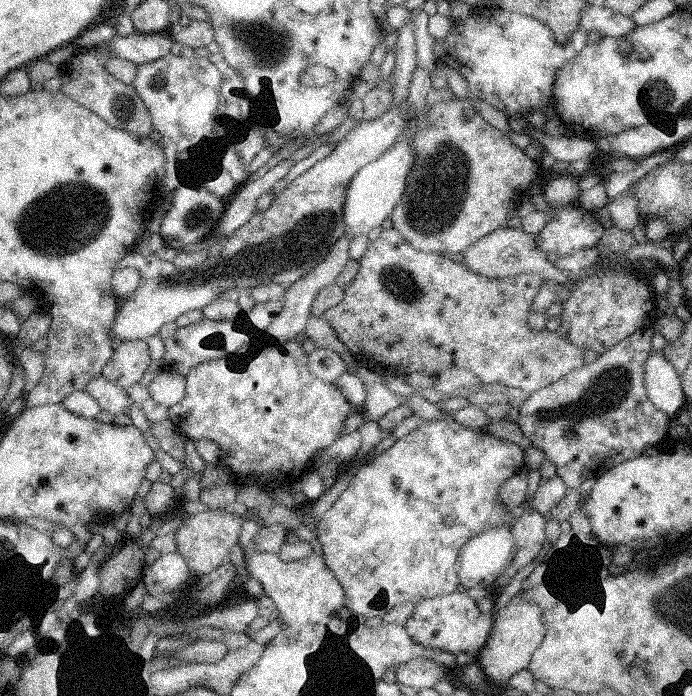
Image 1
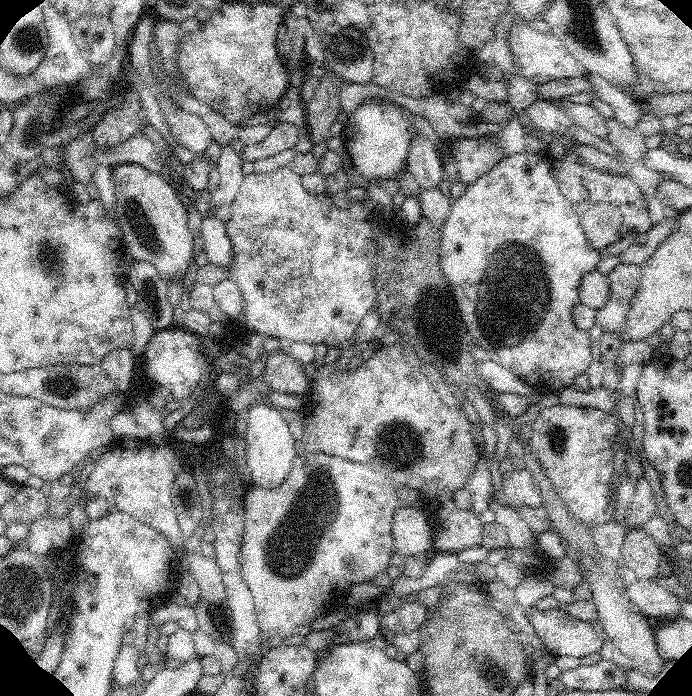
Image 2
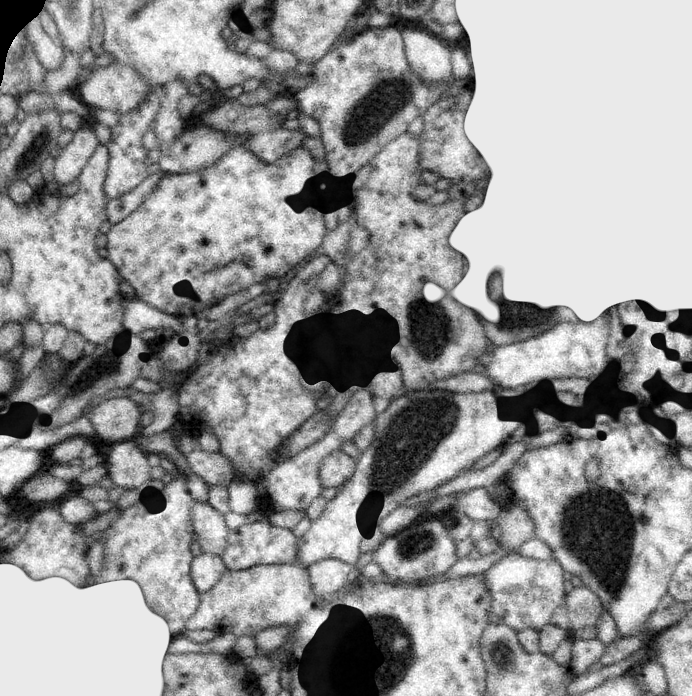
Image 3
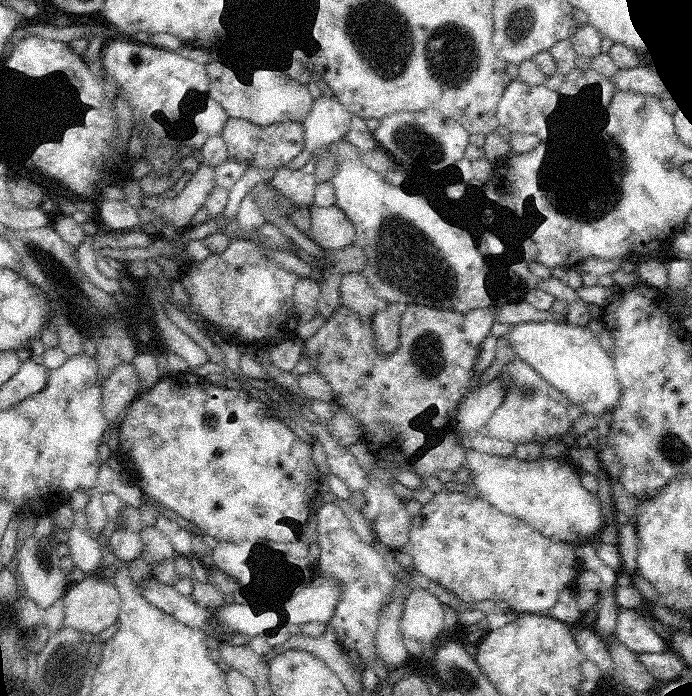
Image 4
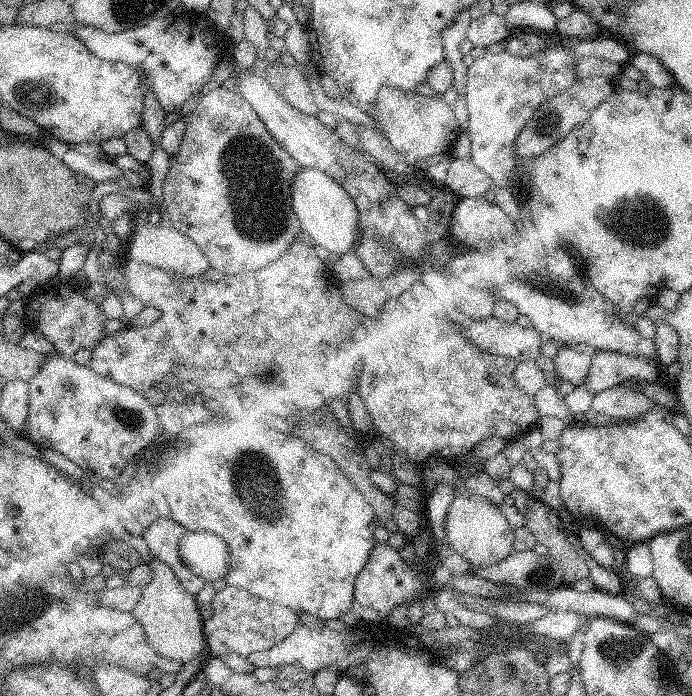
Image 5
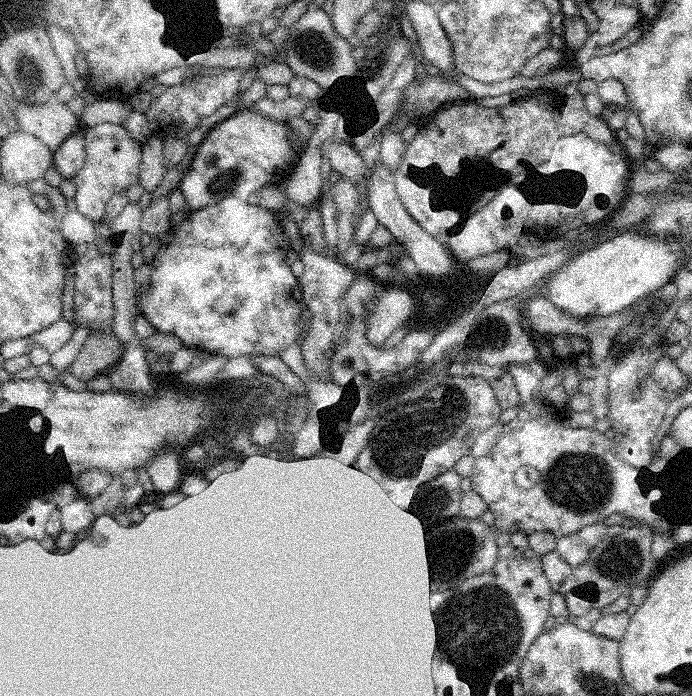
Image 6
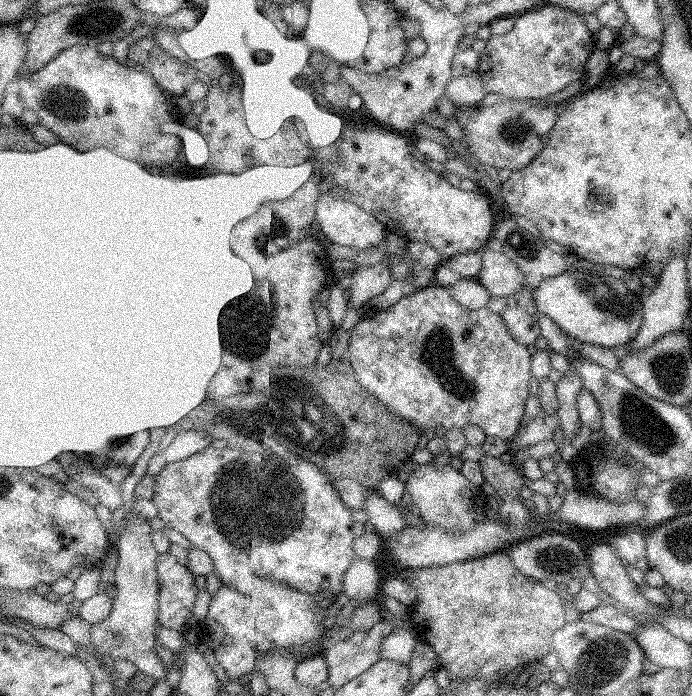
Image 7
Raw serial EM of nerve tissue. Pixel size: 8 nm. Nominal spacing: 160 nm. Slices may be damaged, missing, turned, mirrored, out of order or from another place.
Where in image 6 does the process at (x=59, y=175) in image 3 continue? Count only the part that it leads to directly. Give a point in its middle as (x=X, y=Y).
(x=67, y=159)

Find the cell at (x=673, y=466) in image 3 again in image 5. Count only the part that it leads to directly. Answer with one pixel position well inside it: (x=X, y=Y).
(x=375, y=23)

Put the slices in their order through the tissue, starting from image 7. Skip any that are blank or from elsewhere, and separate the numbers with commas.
7, 2, 5, 1, 3, 4, 6

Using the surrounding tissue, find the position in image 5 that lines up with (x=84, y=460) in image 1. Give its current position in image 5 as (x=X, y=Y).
(x=613, y=457)

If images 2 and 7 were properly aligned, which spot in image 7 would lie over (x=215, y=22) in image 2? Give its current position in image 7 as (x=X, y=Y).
(x=660, y=497)

